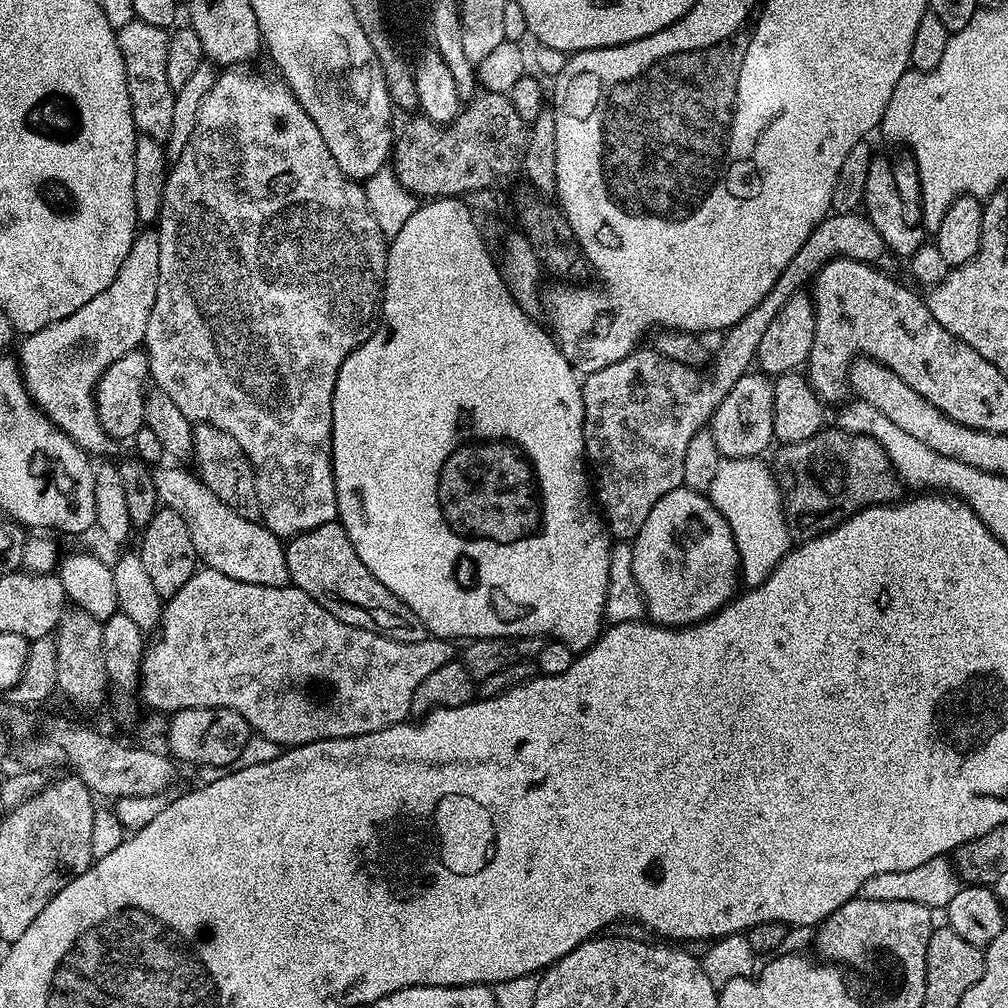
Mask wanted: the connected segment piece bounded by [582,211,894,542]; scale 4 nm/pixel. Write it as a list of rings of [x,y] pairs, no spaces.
[[[859,211],[829,214],[804,238],[802,250],[781,268],[778,282],[766,290],[762,302],[723,333],[720,347],[706,370],[674,362],[651,347],[641,347],[622,358],[622,362],[614,362],[614,366],[583,377],[584,454],[594,477],[595,503],[606,521],[607,531],[617,541],[635,541],[658,498],[683,485],[682,462],[686,462],[690,438],[711,421],[734,382],[753,367],[758,342],[762,342],[762,334],[766,334],[778,310],[795,292],[801,291],[822,266],[842,259],[871,265],[878,262],[884,270],[891,269],[894,263],[893,257],[886,254],[882,234],[874,230],[867,216]]]

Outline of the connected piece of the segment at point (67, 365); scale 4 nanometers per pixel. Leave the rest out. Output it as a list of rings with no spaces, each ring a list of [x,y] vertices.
[[[141,231],[132,241],[122,270],[114,274],[114,282],[102,294],[90,298],[82,310],[21,339],[24,341],[18,351],[20,375],[24,377],[32,403],[50,418],[55,428],[63,430],[82,451],[93,457],[104,456],[114,447],[112,437],[102,430],[96,413],[96,383],[118,358],[143,345],[150,310],[154,310],[158,294],[159,257],[159,231]]]

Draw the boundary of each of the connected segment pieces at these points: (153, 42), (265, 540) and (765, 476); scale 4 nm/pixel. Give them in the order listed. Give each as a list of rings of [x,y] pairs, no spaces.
[[[133,19],[126,22],[116,33],[116,41],[122,50],[122,62],[126,66],[128,93],[132,117],[140,136],[151,136],[164,142],[170,134],[170,126],[174,126],[174,98],[176,93],[166,78],[166,50],[169,33],[158,26],[150,26],[150,22]]]
[[[184,466],[161,467],[153,475],[154,490],[160,504],[167,511],[178,514],[190,530],[190,542],[194,542],[197,561],[205,568],[218,570],[226,578],[238,578],[238,582],[250,582],[258,586],[285,587],[289,583],[285,545],[263,523],[247,520],[243,511],[226,506],[204,483],[199,475],[190,473]]]
[[[721,459],[710,489],[712,505],[722,514],[722,518],[726,518],[734,534],[736,550],[740,555],[738,576],[743,583],[745,580],[748,588],[756,588],[766,582],[766,578],[790,550],[790,528],[785,523],[786,500],[782,495],[781,485],[778,480],[776,485],[770,469],[756,468],[756,463],[755,459]]]

